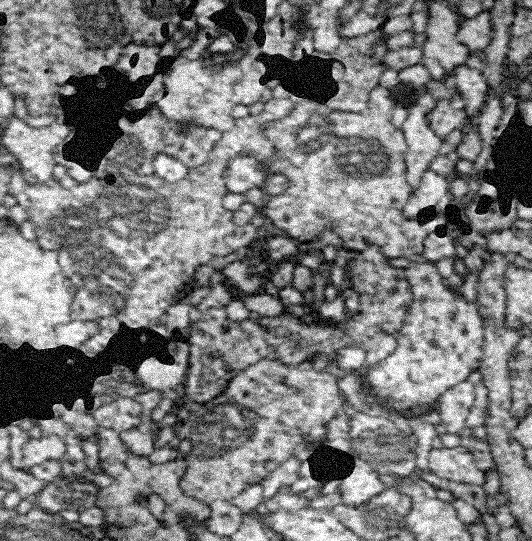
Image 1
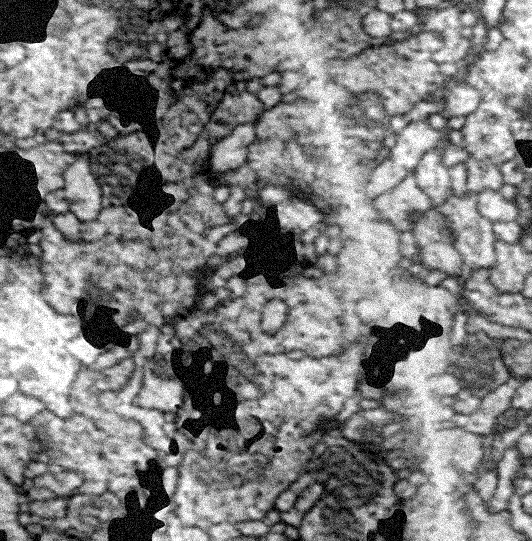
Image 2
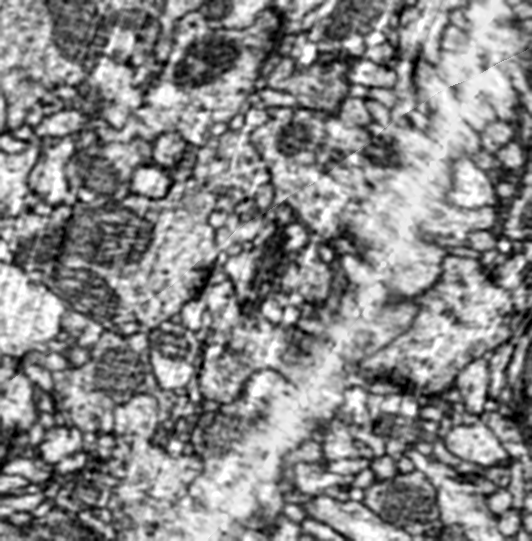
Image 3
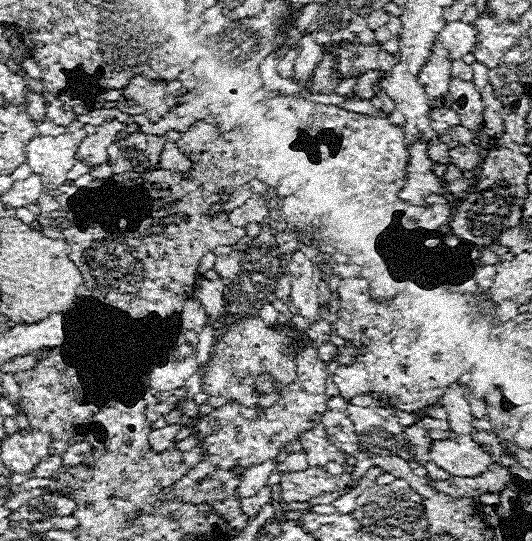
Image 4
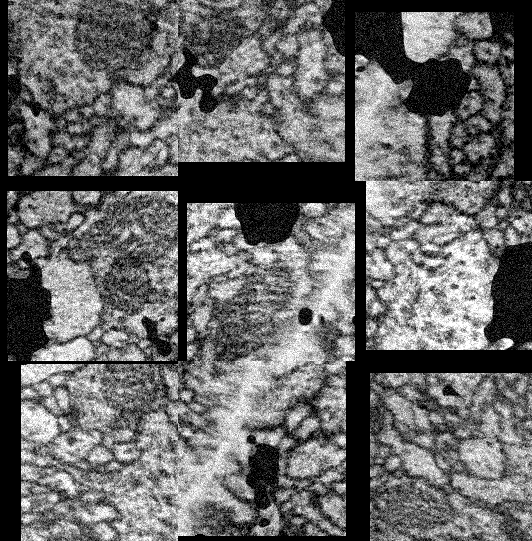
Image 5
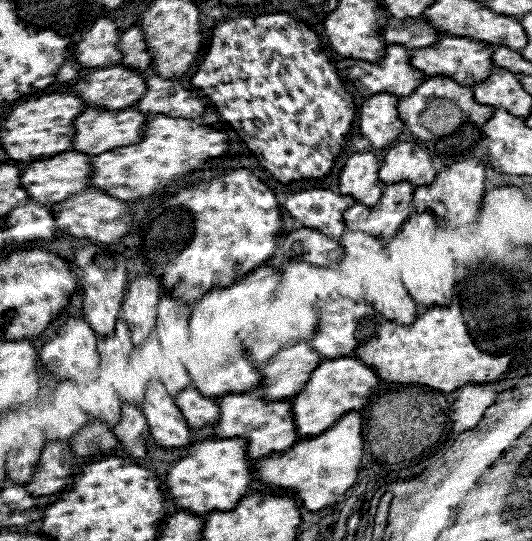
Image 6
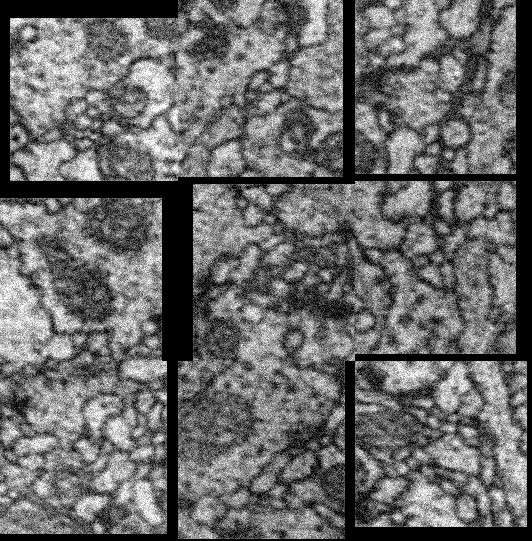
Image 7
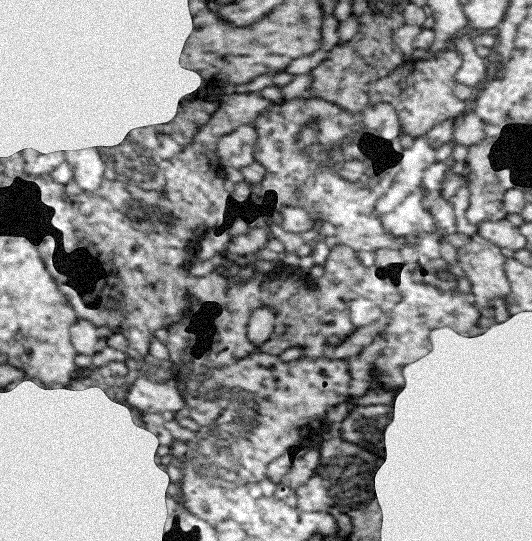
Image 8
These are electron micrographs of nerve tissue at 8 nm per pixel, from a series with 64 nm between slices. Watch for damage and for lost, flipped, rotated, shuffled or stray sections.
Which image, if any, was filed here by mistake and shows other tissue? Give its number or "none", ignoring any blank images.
6

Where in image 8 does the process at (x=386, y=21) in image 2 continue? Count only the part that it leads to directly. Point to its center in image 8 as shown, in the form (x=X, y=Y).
(x=404, y=38)

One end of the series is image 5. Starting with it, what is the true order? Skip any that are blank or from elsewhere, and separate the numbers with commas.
5, 4, 3, 1, 7, 8, 2

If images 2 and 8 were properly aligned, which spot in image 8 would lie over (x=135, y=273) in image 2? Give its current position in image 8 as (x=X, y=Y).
(x=135, y=258)

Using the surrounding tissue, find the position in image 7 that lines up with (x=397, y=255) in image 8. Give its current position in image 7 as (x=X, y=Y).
(x=392, y=252)

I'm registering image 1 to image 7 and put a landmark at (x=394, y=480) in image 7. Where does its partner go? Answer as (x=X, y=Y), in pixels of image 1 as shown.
(x=399, y=495)

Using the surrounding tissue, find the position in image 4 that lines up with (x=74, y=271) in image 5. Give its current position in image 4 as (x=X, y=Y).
(x=48, y=244)

